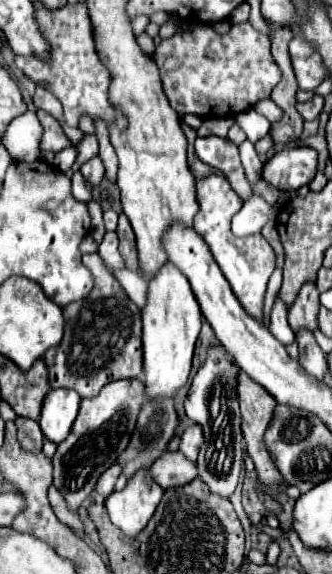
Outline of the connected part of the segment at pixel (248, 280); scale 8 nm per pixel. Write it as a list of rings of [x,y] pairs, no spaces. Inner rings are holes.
[[[212,174],[212,176],[198,180],[196,182],[196,198],[198,198],[198,212],[194,218],[194,230],[210,246],[214,260],[218,262],[226,280],[230,282],[230,288],[236,294],[236,298],[240,300],[240,304],[244,306],[244,310],[248,310],[248,314],[256,316],[258,322],[264,322],[264,326],[268,326],[266,318],[264,318],[264,294],[266,294],[268,278],[276,268],[274,250],[270,248],[270,244],[266,242],[266,238],[262,234],[246,236],[246,238],[238,238],[232,234],[230,220],[242,208],[244,200],[232,190],[230,182],[224,176]]]

